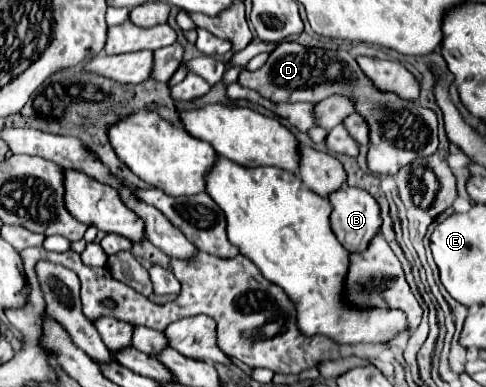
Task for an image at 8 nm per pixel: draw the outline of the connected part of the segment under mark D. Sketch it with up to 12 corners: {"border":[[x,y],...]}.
{"border":[[281,42],[239,84],[273,102],[353,100],[367,166],[437,150],[437,114],[377,90],[345,50]]}

